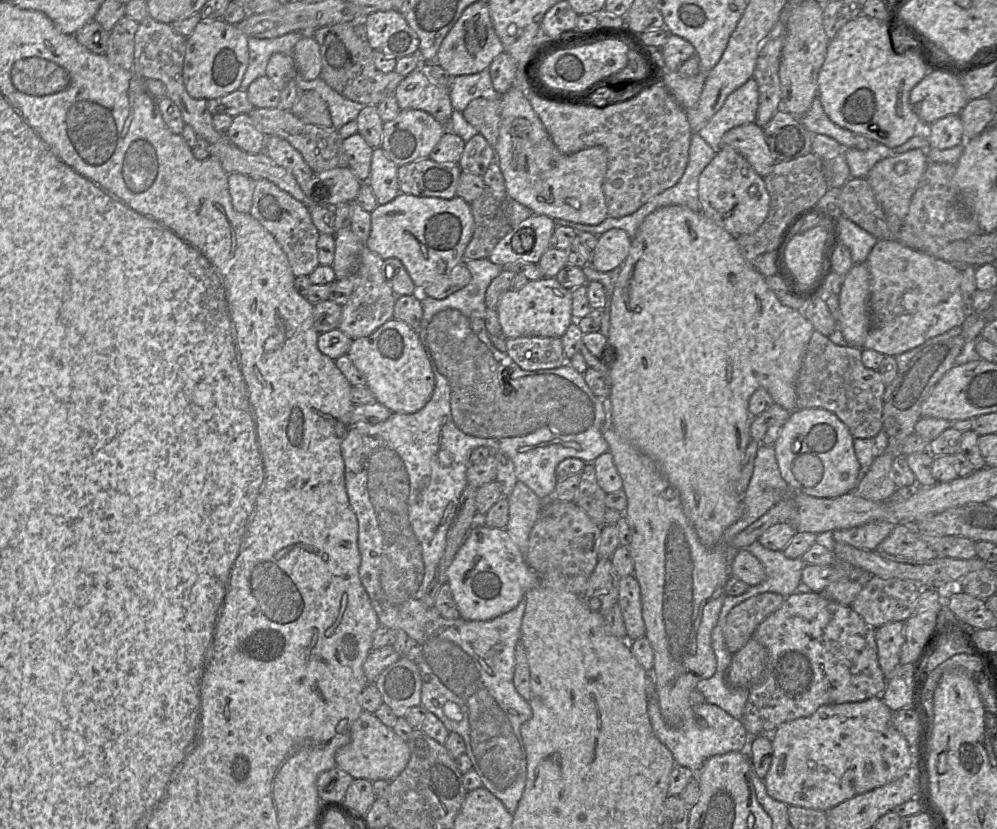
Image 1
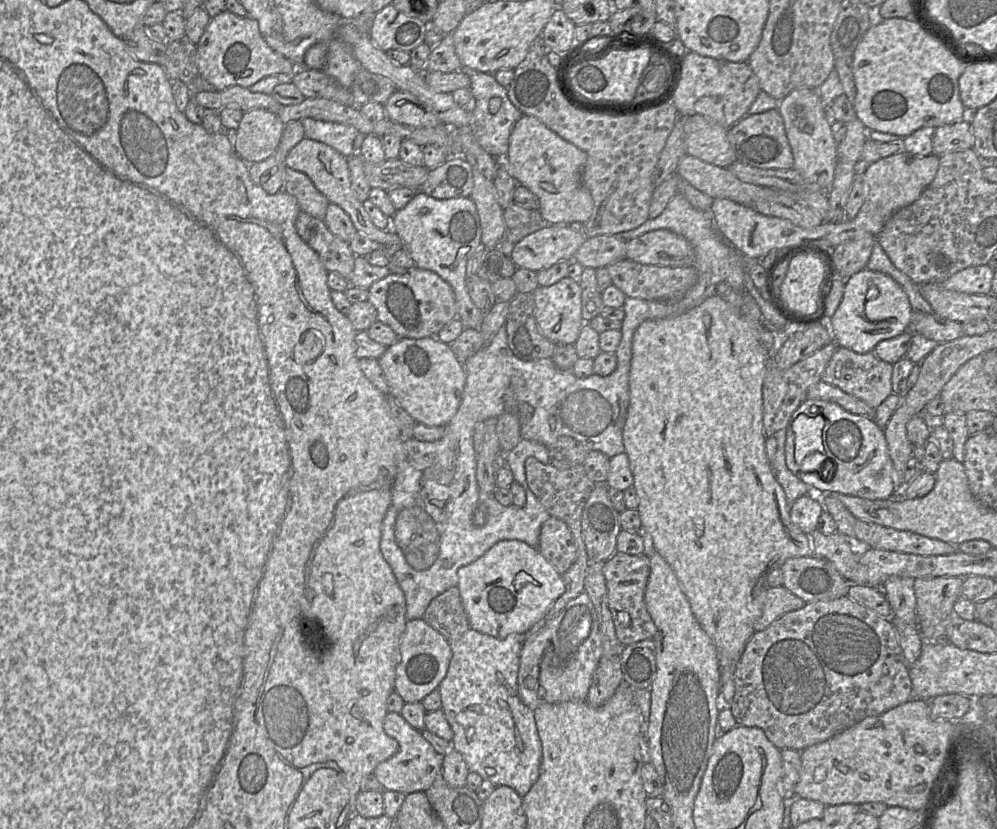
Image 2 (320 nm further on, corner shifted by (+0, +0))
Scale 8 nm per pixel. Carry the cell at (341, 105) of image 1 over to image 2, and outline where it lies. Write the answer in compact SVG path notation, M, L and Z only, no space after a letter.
M303 118L300 121L305 130L305 137L322 142L336 149L345 157L357 153L353 143L360 132L355 127L314 118Z

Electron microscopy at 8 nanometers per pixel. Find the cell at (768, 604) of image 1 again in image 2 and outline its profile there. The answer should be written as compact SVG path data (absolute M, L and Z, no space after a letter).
M784 586L764 591L762 614L754 624L755 632L765 630L782 615L801 609L806 603Z

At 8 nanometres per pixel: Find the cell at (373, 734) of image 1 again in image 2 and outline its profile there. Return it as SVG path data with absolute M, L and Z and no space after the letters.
M388 712L384 718L383 729L399 745L398 751L387 760L380 762L373 771L384 790L403 794L426 791L433 784L437 774L442 772L443 756L438 754L422 736L421 731L412 727L400 713Z

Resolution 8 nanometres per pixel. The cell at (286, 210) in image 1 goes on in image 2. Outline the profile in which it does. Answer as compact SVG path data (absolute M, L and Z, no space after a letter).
M300 211L295 227L299 236L318 254L328 272L337 272L349 279L355 264L356 255L349 243L334 235L324 220Z

